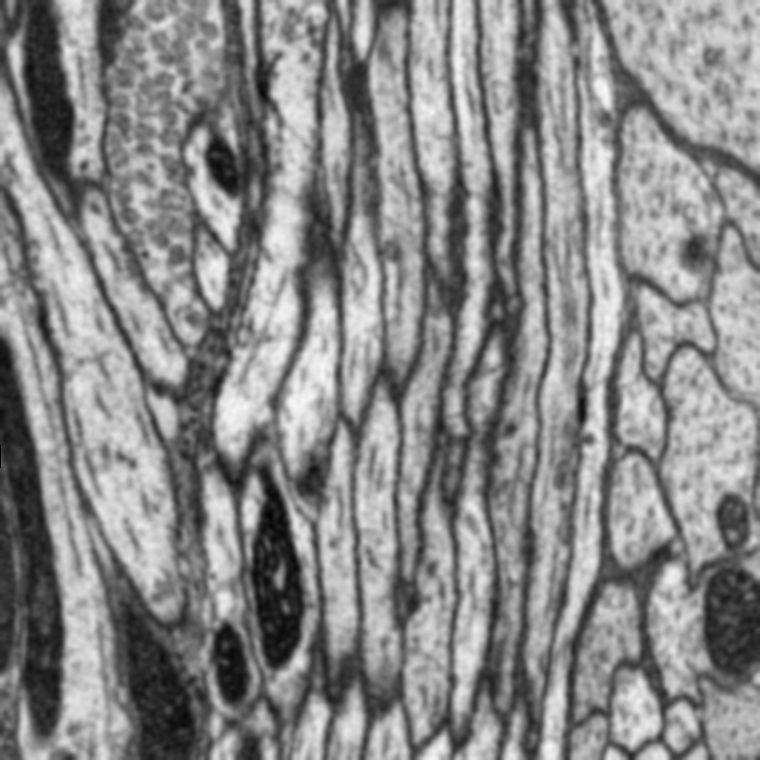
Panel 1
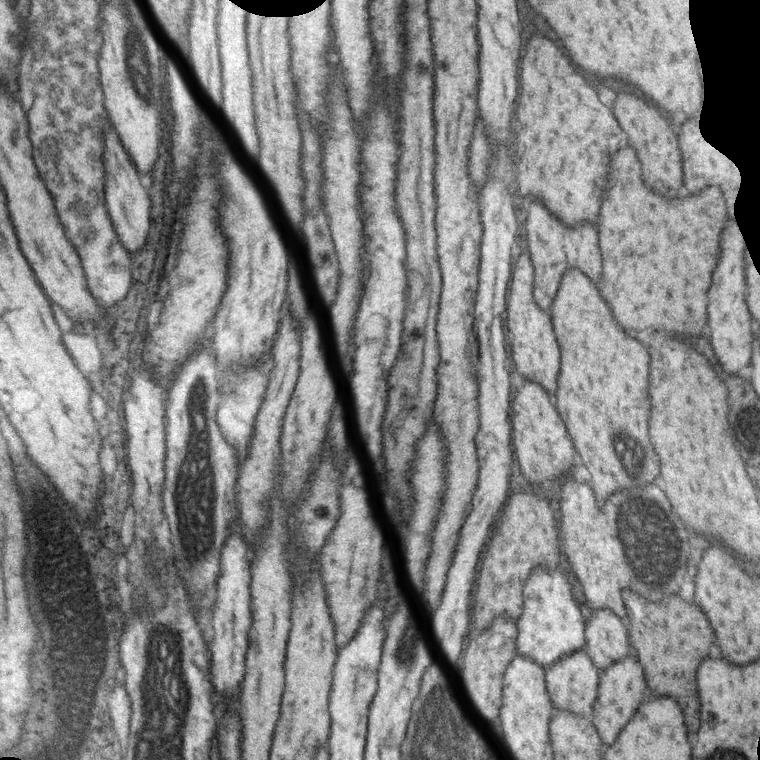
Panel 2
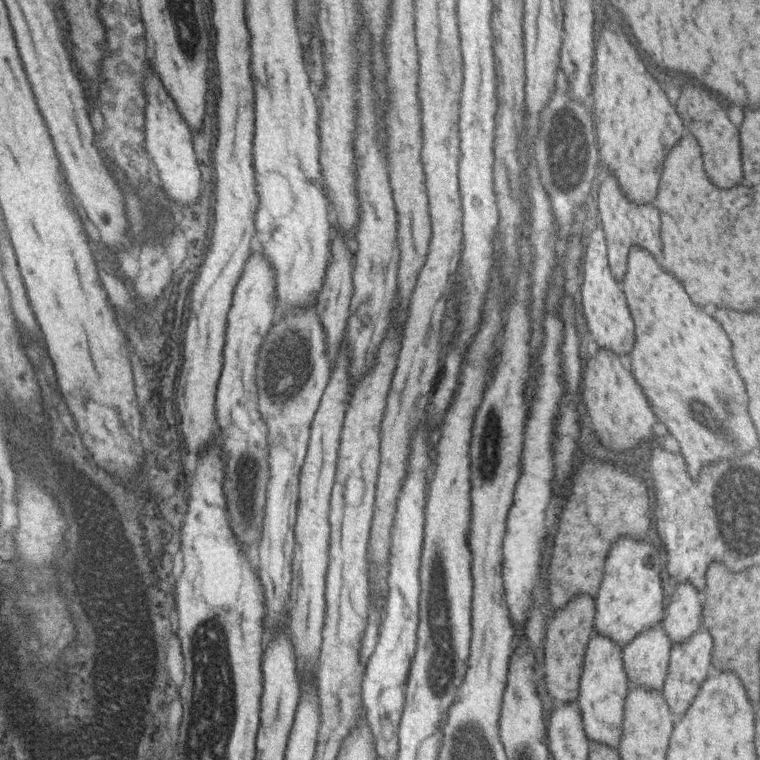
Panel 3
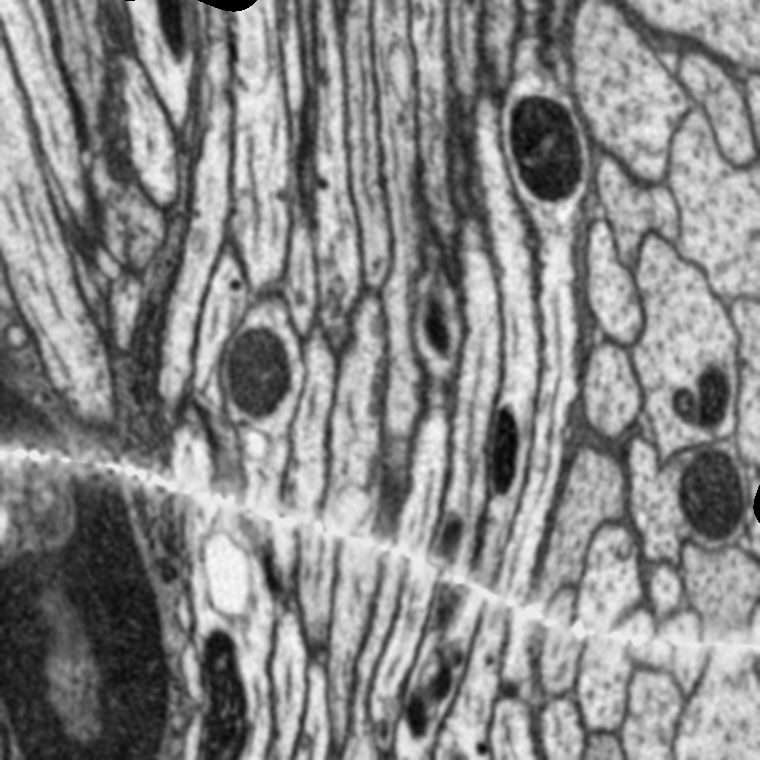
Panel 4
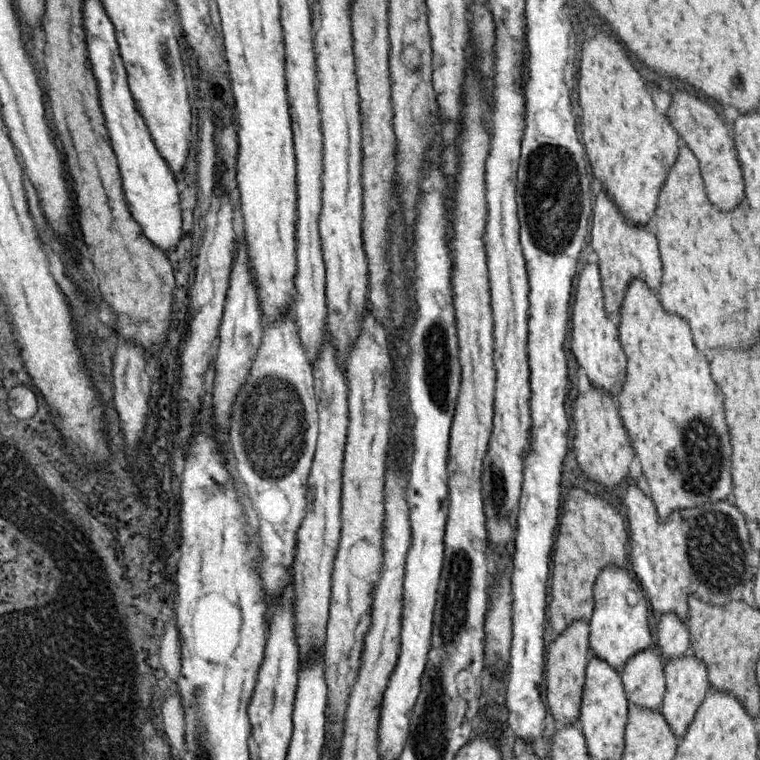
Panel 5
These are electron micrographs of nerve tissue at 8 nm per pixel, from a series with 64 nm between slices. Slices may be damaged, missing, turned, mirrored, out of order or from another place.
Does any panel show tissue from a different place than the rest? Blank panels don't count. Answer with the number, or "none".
none

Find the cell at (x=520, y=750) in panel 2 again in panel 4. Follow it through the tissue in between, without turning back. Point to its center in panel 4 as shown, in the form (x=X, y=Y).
(x=604, y=673)

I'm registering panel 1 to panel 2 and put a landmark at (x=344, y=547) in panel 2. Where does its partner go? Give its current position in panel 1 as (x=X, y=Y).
(x=418, y=633)

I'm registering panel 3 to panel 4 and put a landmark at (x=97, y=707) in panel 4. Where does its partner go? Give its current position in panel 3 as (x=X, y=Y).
(x=79, y=680)

